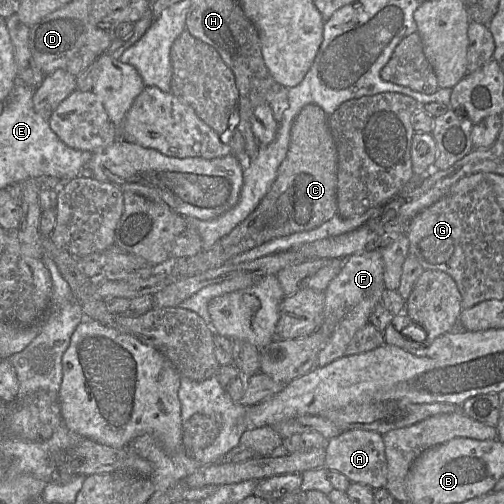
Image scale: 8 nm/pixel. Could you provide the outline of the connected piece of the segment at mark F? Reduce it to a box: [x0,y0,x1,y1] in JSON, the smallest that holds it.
[317,250,384,367]

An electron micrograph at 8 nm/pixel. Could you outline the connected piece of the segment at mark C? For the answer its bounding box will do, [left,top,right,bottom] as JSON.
[152,104,337,281]

